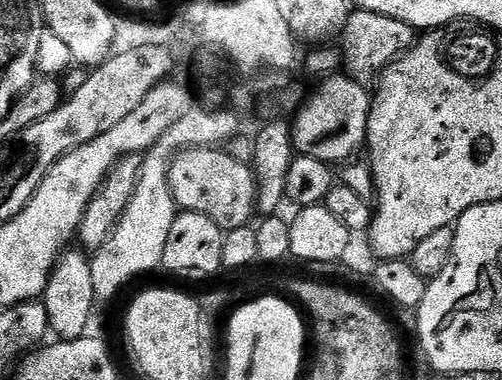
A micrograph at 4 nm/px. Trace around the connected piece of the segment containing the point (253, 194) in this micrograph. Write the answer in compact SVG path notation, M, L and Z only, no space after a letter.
M200 147L197 149L183 149L180 153L176 153L175 158L171 161L171 167L169 169L169 185L173 191L173 197L175 199L175 204L178 206L182 212L185 213L196 213L197 215L209 215L209 219L213 219L218 223L218 225L224 229L224 231L229 229L240 229L246 225L251 225L253 219L251 216L256 216L257 210L255 204L259 198L259 185L255 181L255 171L251 165L246 165L241 163L241 159L233 159L233 155L226 148L223 147Z

